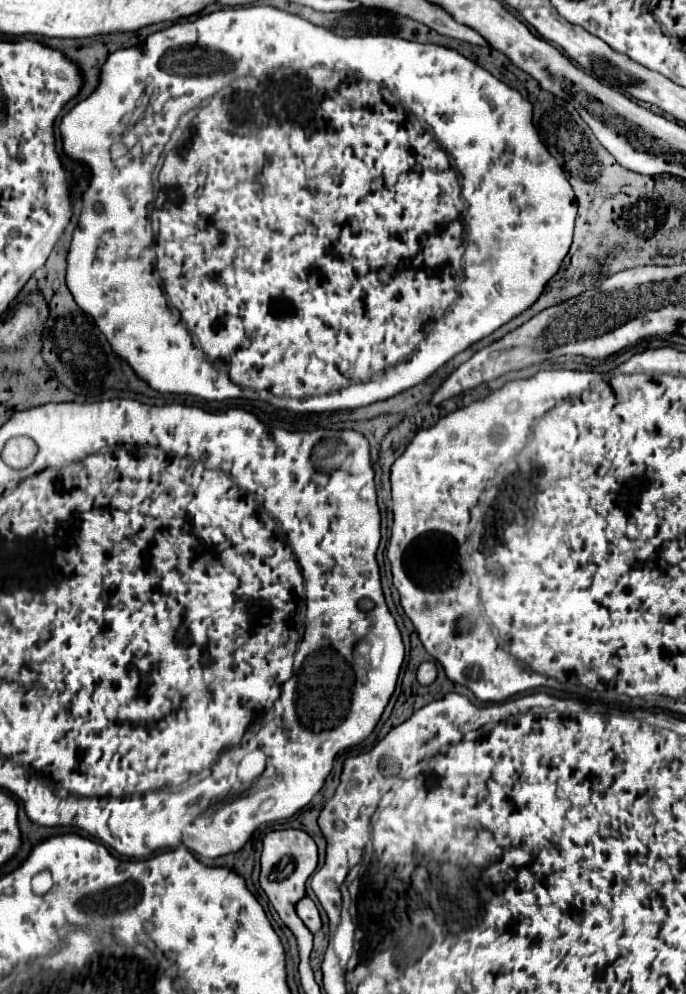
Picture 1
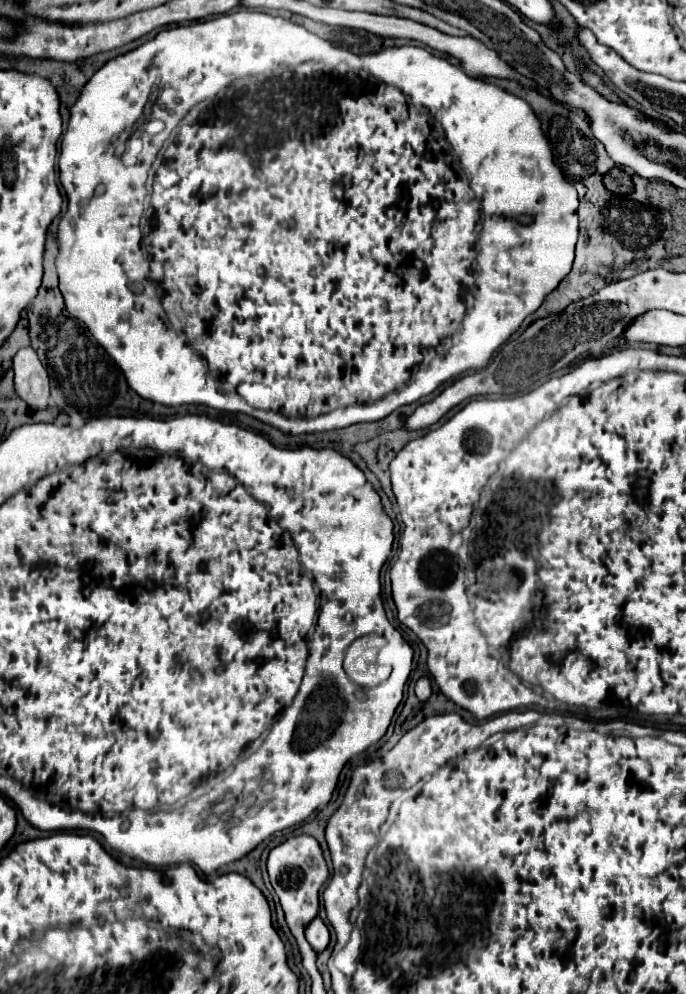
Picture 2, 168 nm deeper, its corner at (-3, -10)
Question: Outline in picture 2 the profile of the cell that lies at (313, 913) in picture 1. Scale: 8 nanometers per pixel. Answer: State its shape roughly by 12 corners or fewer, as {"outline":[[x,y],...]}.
{"outline":[[318,916],[306,928],[306,940],[318,954],[328,946],[330,932]]}

